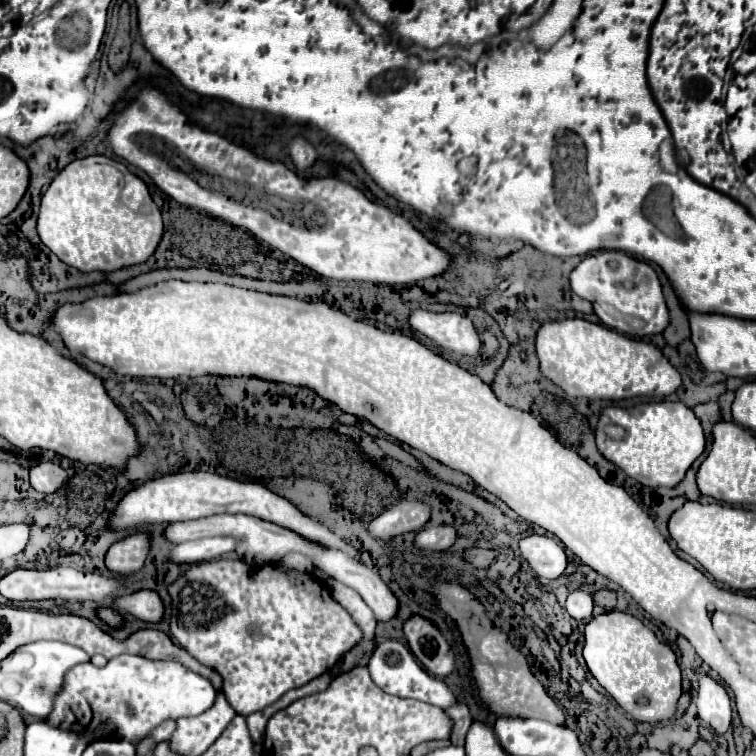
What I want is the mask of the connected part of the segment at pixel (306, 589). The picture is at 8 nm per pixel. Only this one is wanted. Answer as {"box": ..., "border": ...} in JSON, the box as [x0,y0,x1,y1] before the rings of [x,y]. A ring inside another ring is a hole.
{"box":[167,558,363,716],"border":[[[239,558],[199,562],[171,582],[167,592],[171,596],[171,638],[203,666],[221,674],[221,692],[225,692],[233,710],[243,716],[271,706],[285,692],[301,688],[329,672],[363,638],[363,630],[355,624],[351,614],[333,600],[325,582],[319,580],[317,586],[317,578],[311,574],[293,572],[273,562],[265,562],[265,566],[257,566],[257,570],[249,570]]]}

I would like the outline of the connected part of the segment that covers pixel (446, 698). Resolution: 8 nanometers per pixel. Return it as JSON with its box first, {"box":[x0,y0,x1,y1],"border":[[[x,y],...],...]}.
{"box":[369,640,455,708],"border":[[[385,640],[383,644],[377,646],[377,650],[373,652],[373,658],[369,660],[369,674],[371,674],[371,680],[383,690],[383,692],[389,692],[393,696],[401,696],[401,698],[413,698],[413,700],[421,700],[421,702],[427,702],[427,704],[433,704],[433,706],[439,706],[439,708],[449,708],[455,704],[455,696],[453,692],[449,690],[449,686],[431,676],[417,660],[415,656],[411,654],[411,650],[407,646],[403,646],[401,642],[397,640]]]}

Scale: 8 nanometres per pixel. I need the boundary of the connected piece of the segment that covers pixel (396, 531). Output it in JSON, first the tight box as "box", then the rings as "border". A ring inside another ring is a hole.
{"box":[369,500,431,538],"border":[[[401,500],[369,522],[369,532],[375,538],[393,538],[421,530],[431,518],[431,508],[425,502]]]}

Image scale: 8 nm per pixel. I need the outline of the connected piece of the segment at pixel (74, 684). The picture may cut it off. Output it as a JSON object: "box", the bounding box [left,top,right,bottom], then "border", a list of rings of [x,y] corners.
{"box":[47,654,217,742],"border":[[[121,654],[109,660],[105,668],[87,662],[69,670],[47,722],[73,732],[91,732],[103,722],[113,722],[117,726],[113,738],[133,742],[145,738],[149,730],[167,718],[177,720],[181,716],[203,714],[213,706],[215,698],[217,690],[213,684],[179,662],[155,662],[133,654]]]}

